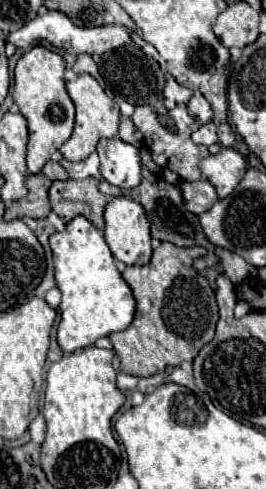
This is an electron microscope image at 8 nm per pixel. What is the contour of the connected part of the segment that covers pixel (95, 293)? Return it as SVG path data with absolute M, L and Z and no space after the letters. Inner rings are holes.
M85 217L71 219L61 233L51 235L51 251L55 263L55 281L63 295L61 323L57 341L65 353L93 345L99 337L123 331L135 315L135 297L127 281L121 277L115 257L103 233Z

